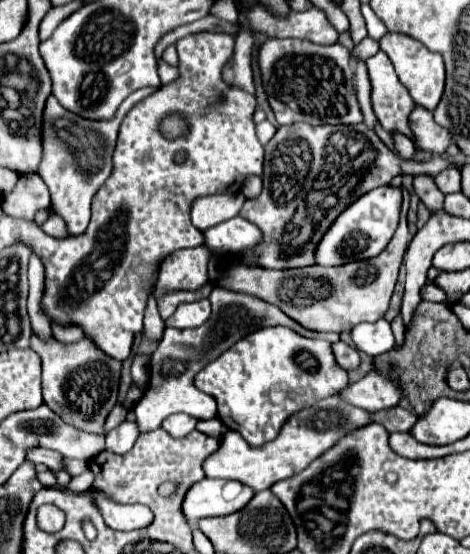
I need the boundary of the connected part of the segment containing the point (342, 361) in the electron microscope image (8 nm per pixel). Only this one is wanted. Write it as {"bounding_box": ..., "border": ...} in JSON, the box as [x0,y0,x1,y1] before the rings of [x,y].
{"bounding_box":[332,341,360,371],"border":[[[344,341],[334,343],[334,345],[332,345],[332,349],[334,349],[334,355],[336,355],[338,365],[340,365],[340,367],[344,367],[346,371],[356,369],[356,367],[360,365],[360,353],[358,353],[358,349],[354,349],[354,347],[346,345]]]}

